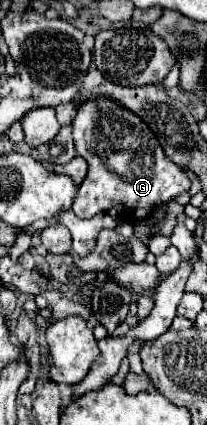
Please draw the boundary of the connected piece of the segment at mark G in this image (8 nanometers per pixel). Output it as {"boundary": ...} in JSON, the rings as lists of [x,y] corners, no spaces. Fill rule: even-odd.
{"boundary":[[[99,98],[99,102],[79,106],[73,120],[73,140],[77,154],[89,164],[87,178],[81,182],[71,206],[79,218],[93,218],[99,212],[115,208],[127,222],[145,220],[153,208],[175,200],[191,188],[191,180],[165,156],[147,124],[115,102]]]}

